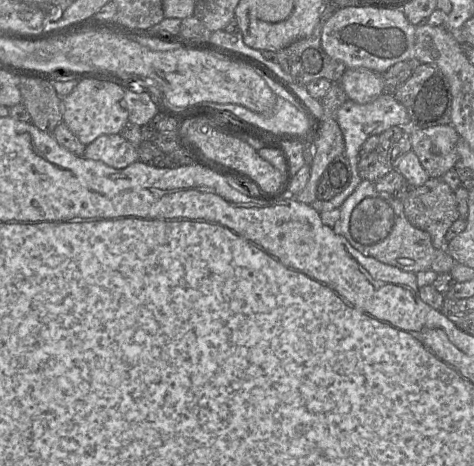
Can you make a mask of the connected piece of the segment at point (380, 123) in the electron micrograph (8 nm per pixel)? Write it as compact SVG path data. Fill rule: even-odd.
M383 93L374 101L367 104L359 104L348 99L337 110L337 122L341 128L341 131L345 140L345 155L349 159L352 169L352 180L349 186L336 195L331 200L316 199L311 206L318 212L330 211L335 208L340 208L345 200L357 189L361 181L363 180L359 171L358 163L360 161L360 148L363 143L373 135L380 135L387 129L393 126L402 126L409 128L410 118L406 108L396 100L393 93Z

